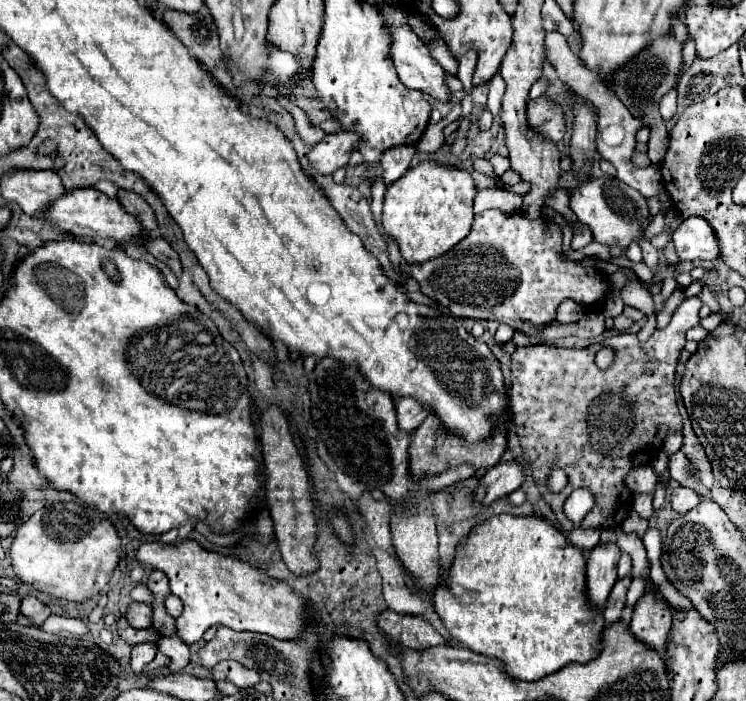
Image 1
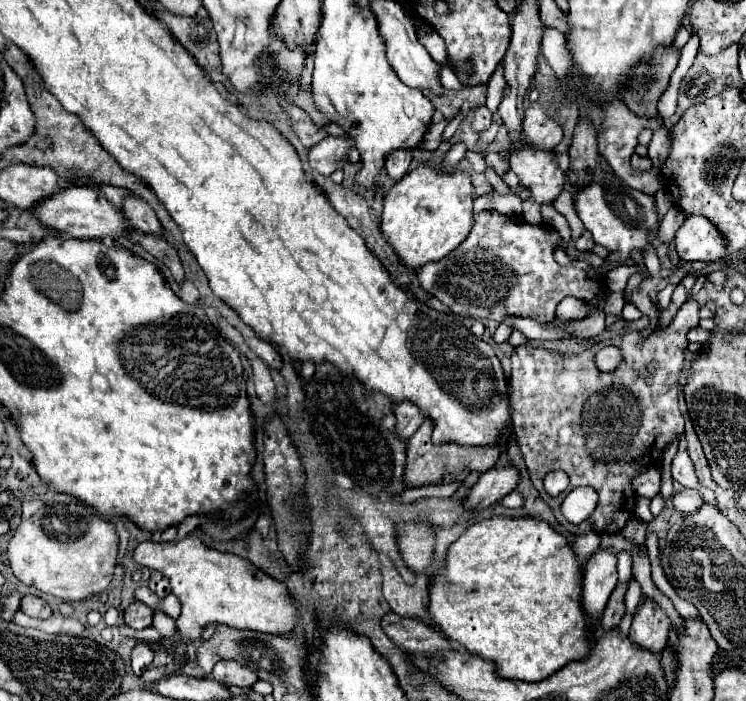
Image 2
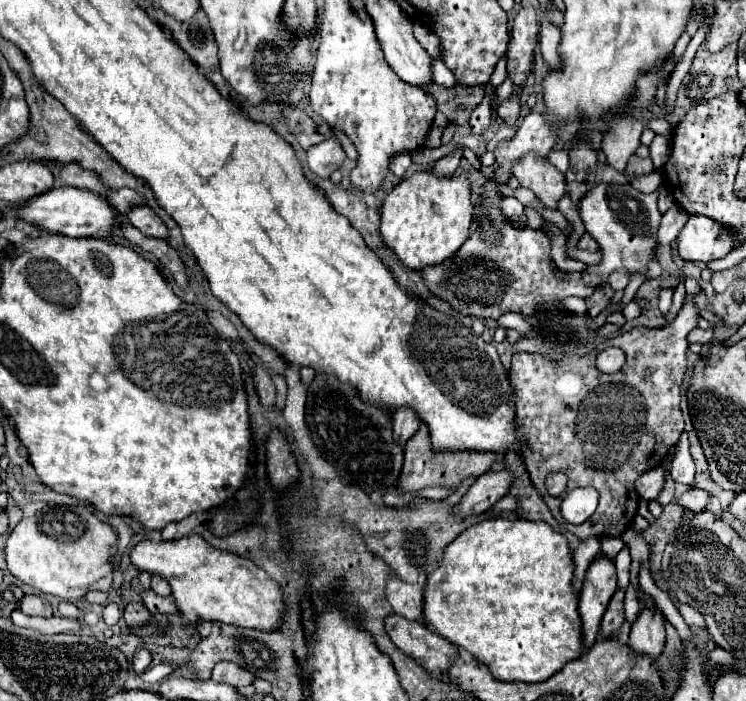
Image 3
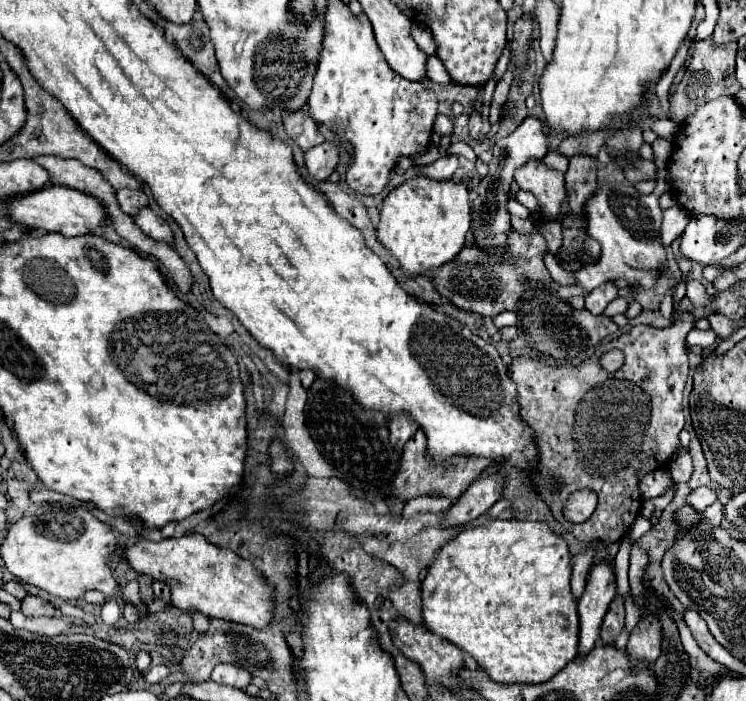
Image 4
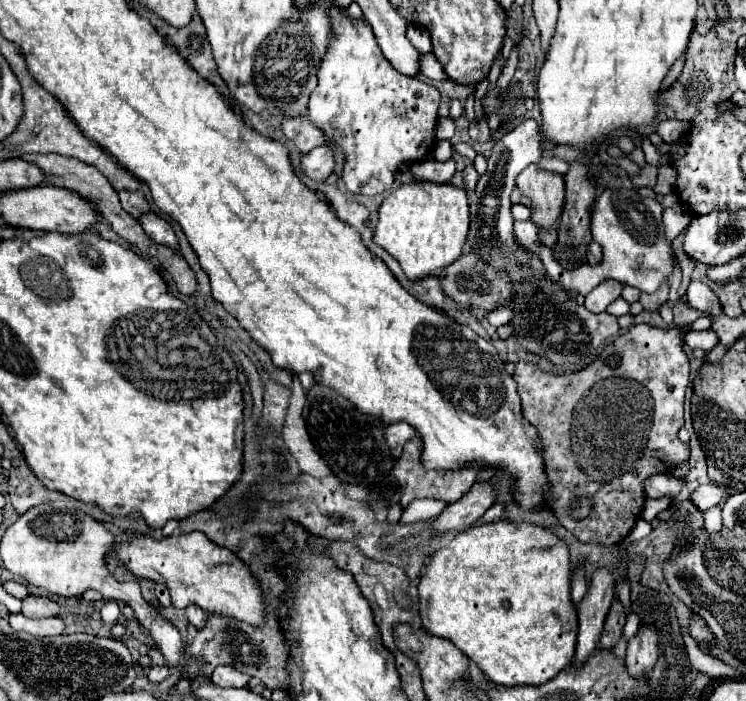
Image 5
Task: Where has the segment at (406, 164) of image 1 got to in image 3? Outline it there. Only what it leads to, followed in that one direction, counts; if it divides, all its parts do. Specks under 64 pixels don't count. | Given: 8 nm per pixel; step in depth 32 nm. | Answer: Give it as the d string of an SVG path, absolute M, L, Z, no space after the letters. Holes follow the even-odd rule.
M396 154L396 156L390 160L388 170L390 170L394 176L402 178L402 176L404 176L404 172L408 170L408 166L410 166L410 164L412 164L410 154Z

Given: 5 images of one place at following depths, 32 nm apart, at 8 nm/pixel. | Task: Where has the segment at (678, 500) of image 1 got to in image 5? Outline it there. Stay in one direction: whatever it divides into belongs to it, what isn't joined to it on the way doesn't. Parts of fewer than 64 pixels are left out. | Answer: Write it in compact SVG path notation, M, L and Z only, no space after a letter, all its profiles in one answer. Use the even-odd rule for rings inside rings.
M704 484L704 486L700 486L698 490L694 490L694 492L690 494L690 500L692 500L692 504L694 504L696 508L700 508L700 510L704 512L704 510L708 510L710 506L722 502L722 500L728 498L728 496L730 496L730 490L728 490L728 488L720 488L720 486L716 486L716 484Z

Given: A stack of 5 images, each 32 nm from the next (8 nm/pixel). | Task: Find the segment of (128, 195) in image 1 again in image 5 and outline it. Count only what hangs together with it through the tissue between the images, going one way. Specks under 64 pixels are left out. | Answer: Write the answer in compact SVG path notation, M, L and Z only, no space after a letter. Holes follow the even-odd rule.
M144 212L140 218L138 218L142 230L156 242L156 244L164 244L172 250L178 250L178 242L176 242L176 236L174 236L174 230L172 226L158 218L154 212Z

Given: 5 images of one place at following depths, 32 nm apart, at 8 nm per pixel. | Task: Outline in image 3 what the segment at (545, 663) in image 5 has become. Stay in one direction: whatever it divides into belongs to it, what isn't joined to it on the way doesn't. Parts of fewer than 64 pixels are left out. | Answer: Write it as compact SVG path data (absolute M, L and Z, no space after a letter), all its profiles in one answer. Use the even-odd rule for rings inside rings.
M508 518L484 520L484 522L478 522L470 528L466 528L452 544L448 544L444 550L442 564L428 574L426 596L424 596L424 618L426 618L428 626L432 626L440 636L444 636L452 644L468 650L480 662L488 664L490 672L498 680L504 680L504 682L544 682L552 674L562 670L564 664L568 664L570 660L576 660L584 654L582 618L578 612L578 594L572 586L572 580L574 580L574 558L568 548L568 540L562 534L554 532L546 522L540 522L540 520L534 522L534 520L524 520L524 518L522 520L508 520Z

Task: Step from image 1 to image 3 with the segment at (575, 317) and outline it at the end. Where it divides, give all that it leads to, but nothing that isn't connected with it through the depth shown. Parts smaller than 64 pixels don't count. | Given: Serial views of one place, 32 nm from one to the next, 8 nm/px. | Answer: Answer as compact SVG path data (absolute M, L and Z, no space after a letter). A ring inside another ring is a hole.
M568 297L564 299L560 305L563 311L572 313L573 315L580 315L588 312L585 300L579 297Z

